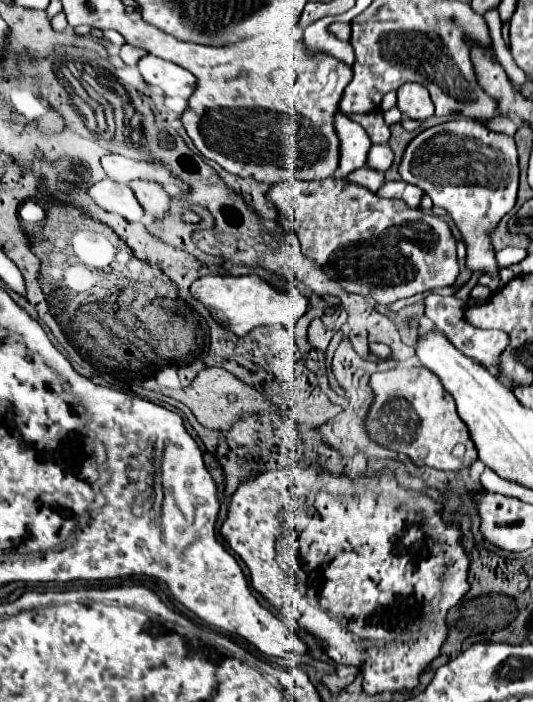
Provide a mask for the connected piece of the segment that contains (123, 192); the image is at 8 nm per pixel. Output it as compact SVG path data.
M99 181L89 187L89 195L107 211L123 215L127 221L141 221L145 217L143 207L139 207L133 189L115 181Z

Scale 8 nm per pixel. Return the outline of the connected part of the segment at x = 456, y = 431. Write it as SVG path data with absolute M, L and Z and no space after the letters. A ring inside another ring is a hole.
M397 367L385 373L373 373L371 387L375 391L375 403L367 417L367 429L377 443L407 453L417 465L429 465L441 471L457 471L477 459L475 443L455 411L453 397L433 371L425 367ZM457 445L459 453L455 455Z

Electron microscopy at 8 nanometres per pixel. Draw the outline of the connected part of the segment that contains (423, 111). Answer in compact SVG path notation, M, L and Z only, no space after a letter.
M405 83L397 91L397 107L403 117L409 119L427 119L435 113L429 91L419 83Z

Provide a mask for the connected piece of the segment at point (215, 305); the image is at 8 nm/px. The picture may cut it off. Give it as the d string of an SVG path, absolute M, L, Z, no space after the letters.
M207 275L191 285L191 293L207 309L213 311L215 319L225 329L233 331L235 335L247 335L251 329L259 325L277 325L277 323L293 329L295 323L309 311L309 299L301 295L295 285L291 285L291 293L277 291L271 283L267 283L259 275L243 275L243 277Z

